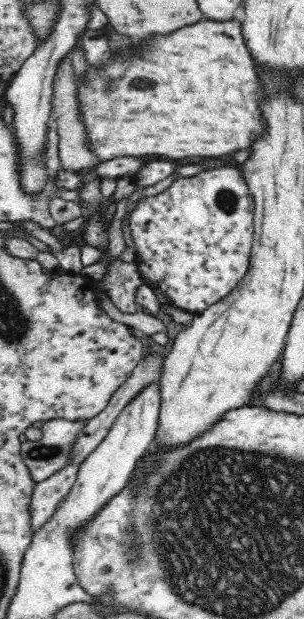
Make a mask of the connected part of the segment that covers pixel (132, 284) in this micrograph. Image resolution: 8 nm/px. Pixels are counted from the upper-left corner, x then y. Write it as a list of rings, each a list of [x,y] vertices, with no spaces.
[[[116,261],[110,267],[110,273],[102,281],[96,283],[107,291],[108,297],[122,313],[138,313],[138,305],[134,293],[144,284],[141,271],[133,263]]]

